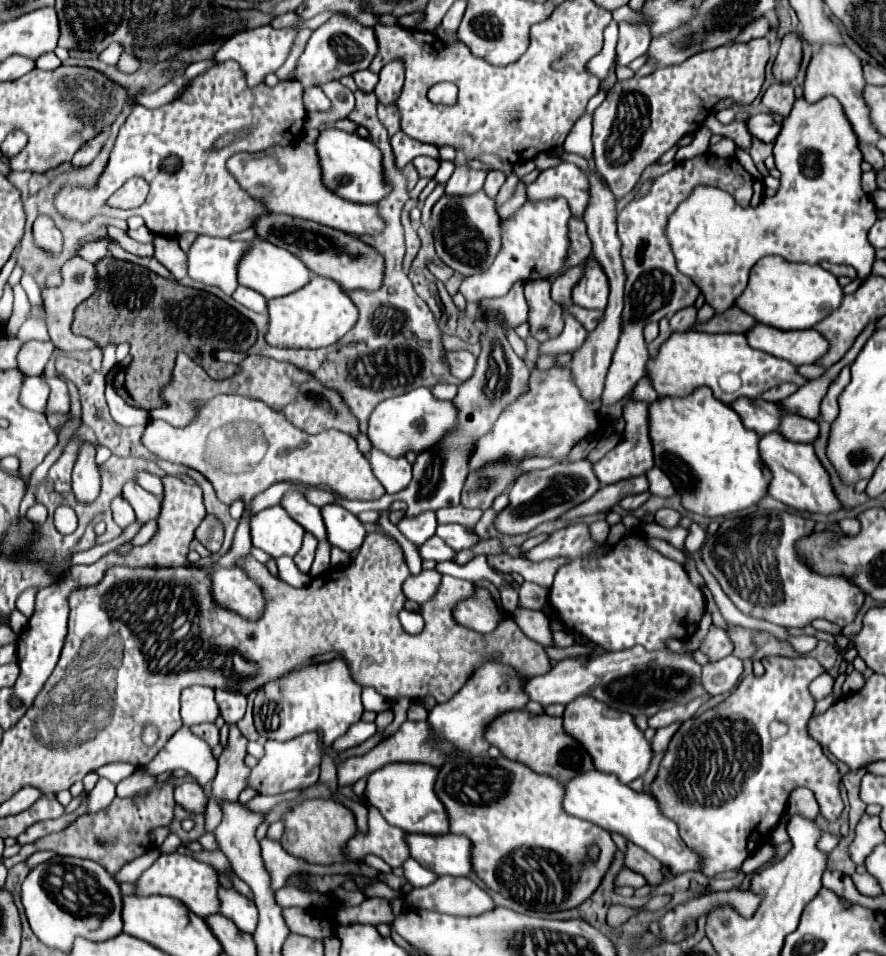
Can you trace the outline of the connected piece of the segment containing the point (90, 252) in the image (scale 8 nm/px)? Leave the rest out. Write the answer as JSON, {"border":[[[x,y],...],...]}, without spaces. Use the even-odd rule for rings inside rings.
{"border":[[[99,238],[99,240],[93,240],[93,242],[85,244],[85,248],[79,250],[77,254],[81,254],[89,262],[99,262],[101,258],[111,256],[111,252],[109,252],[109,246],[111,244],[113,244],[111,238]]]}

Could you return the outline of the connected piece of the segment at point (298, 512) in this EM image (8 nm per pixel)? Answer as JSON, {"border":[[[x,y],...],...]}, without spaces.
{"border":[[[287,492],[285,498],[281,500],[281,506],[289,512],[289,516],[293,516],[293,520],[303,524],[303,528],[307,532],[311,532],[319,542],[327,540],[327,530],[325,530],[321,510],[317,506],[309,504],[301,494]]]}

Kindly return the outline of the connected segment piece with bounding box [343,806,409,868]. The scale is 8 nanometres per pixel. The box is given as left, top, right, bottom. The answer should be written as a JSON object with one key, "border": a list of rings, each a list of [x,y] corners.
{"border":[[[367,806],[367,810],[367,832],[357,830],[357,834],[343,846],[343,856],[353,862],[363,862],[365,856],[375,854],[383,858],[391,868],[401,866],[409,858],[405,832],[397,826],[387,824],[387,820],[377,812],[377,808]]]}

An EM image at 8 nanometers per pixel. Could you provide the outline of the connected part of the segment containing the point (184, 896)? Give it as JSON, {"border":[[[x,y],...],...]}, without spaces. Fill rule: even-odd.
{"border":[[[161,854],[151,868],[147,868],[139,880],[135,882],[135,896],[151,896],[151,894],[165,894],[165,896],[173,896],[177,900],[181,900],[191,912],[195,912],[197,916],[205,918],[211,914],[219,912],[219,872],[215,870],[215,866],[205,864],[205,862],[197,862],[191,856],[181,856],[181,854]]]}

